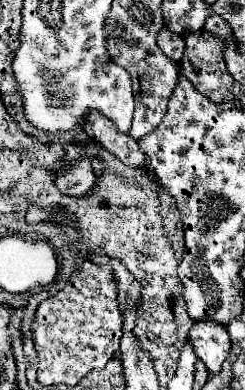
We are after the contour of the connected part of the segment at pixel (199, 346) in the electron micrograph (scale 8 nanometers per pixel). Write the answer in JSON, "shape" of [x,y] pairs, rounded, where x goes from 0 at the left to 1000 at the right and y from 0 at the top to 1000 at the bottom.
{"shape":[[[869,821],[796,826],[771,846],[771,877],[812,923],[837,928],[861,959],[902,949],[910,923],[935,913],[935,862],[927,841]]]}

